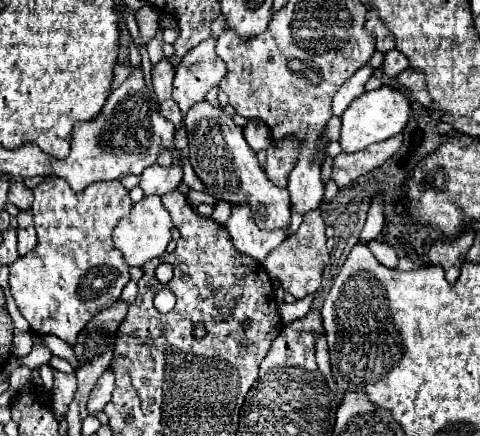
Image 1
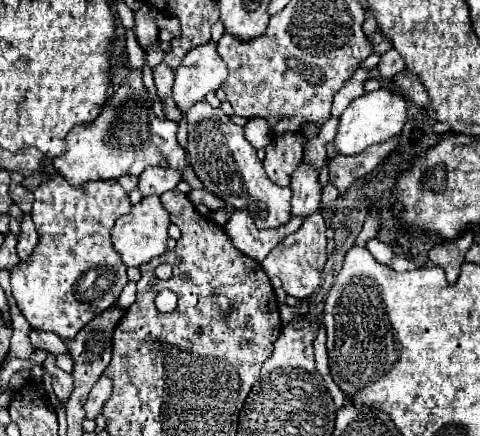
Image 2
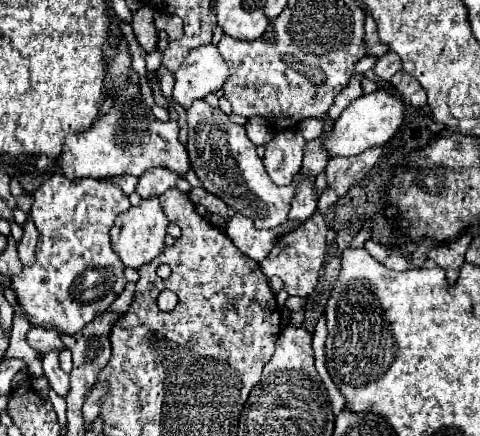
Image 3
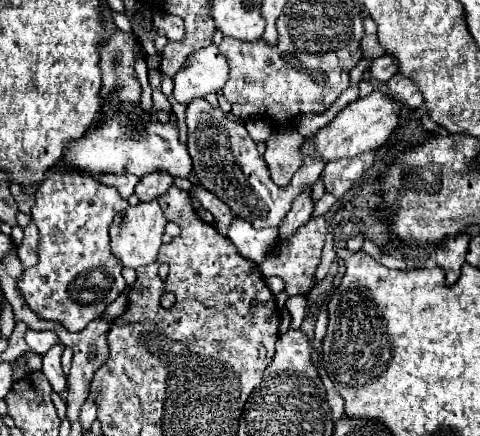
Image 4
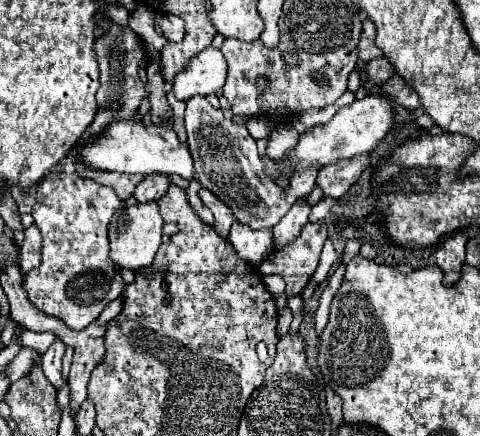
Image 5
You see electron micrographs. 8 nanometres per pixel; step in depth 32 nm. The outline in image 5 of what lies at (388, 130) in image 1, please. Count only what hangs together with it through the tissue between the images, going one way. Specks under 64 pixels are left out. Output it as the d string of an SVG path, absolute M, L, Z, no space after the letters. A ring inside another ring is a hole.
M372 94L366 96L362 100L354 100L352 104L340 108L340 112L334 114L334 118L326 124L316 124L310 130L302 132L298 136L298 142L294 148L288 150L288 154L274 162L268 156L262 156L264 166L266 166L266 176L276 180L280 176L286 176L288 180L310 166L316 168L324 168L326 164L332 164L336 160L346 160L346 158L354 158L358 154L366 154L370 150L376 148L376 144L386 136L386 132L392 128L392 104L390 100L382 98L380 94Z

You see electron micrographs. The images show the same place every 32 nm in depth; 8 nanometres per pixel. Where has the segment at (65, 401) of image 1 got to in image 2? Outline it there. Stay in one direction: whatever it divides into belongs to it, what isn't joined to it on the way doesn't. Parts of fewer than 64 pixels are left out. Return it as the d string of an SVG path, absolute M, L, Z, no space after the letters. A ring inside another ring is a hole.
M48 354L48 358L44 360L44 368L52 378L52 388L54 388L56 396L60 400L68 400L68 396L72 392L72 374L66 374L56 366L56 354Z

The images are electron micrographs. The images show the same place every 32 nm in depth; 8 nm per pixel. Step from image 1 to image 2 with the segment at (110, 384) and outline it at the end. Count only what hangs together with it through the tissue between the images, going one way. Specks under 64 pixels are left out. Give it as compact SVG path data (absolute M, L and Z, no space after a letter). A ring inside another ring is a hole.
M102 376L102 378L94 384L94 388L92 388L92 392L90 392L90 396L88 396L86 404L84 404L86 418L96 418L96 416L100 414L100 410L102 410L104 402L108 400L110 392L112 392L112 380L106 378L106 376Z

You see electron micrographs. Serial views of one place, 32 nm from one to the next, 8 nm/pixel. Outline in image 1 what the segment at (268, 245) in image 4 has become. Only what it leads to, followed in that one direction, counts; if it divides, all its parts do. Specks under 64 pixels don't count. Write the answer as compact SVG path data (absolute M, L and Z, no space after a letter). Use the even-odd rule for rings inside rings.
M242 204L242 206L232 208L232 216L228 218L228 222L224 226L226 226L228 234L232 236L234 246L242 254L252 256L254 260L262 262L268 256L268 252L274 250L286 236L296 232L300 224L302 224L302 216L292 209L290 226L286 230L260 230L254 224L250 208L246 204Z

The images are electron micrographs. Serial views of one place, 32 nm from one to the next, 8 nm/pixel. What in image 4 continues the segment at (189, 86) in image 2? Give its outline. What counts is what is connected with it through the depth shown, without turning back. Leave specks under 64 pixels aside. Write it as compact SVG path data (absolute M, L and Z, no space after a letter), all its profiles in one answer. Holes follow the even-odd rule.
M214 44L194 52L184 68L174 76L174 98L188 104L194 98L204 98L210 92L224 88L228 80L228 62L220 56Z

